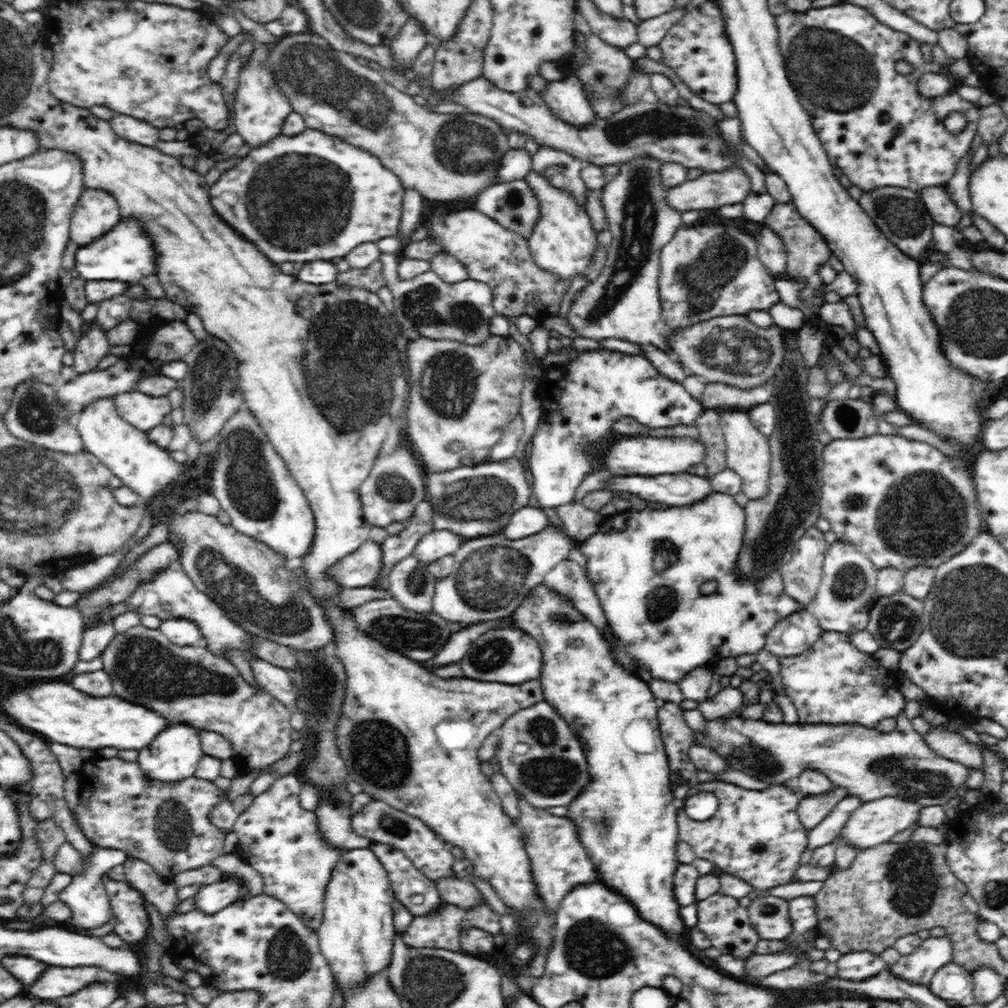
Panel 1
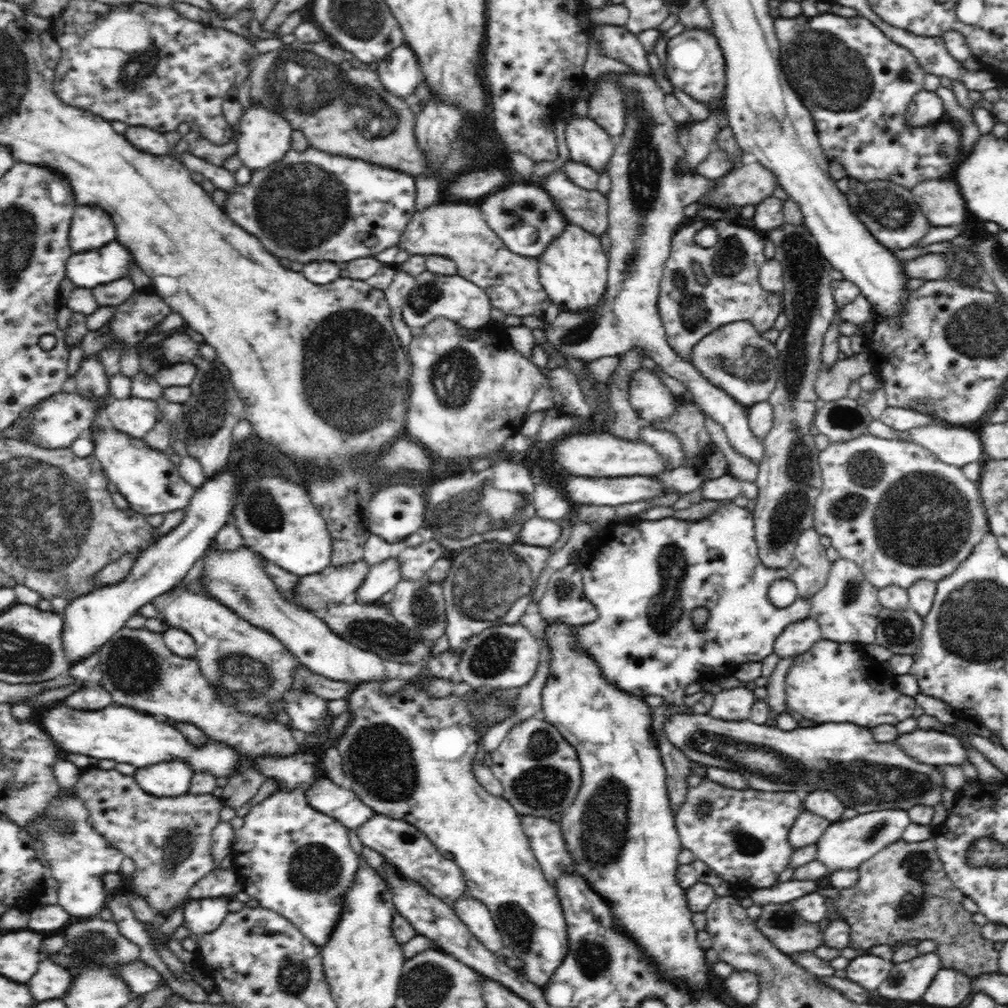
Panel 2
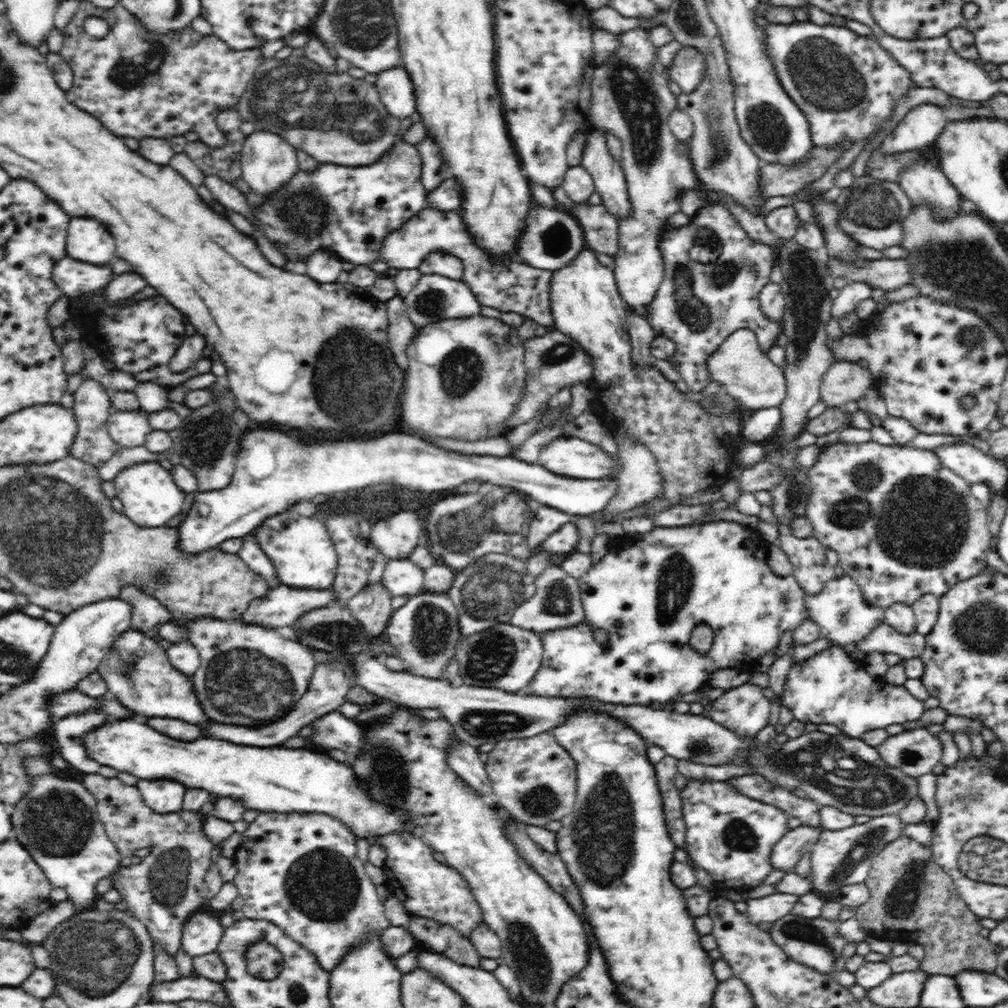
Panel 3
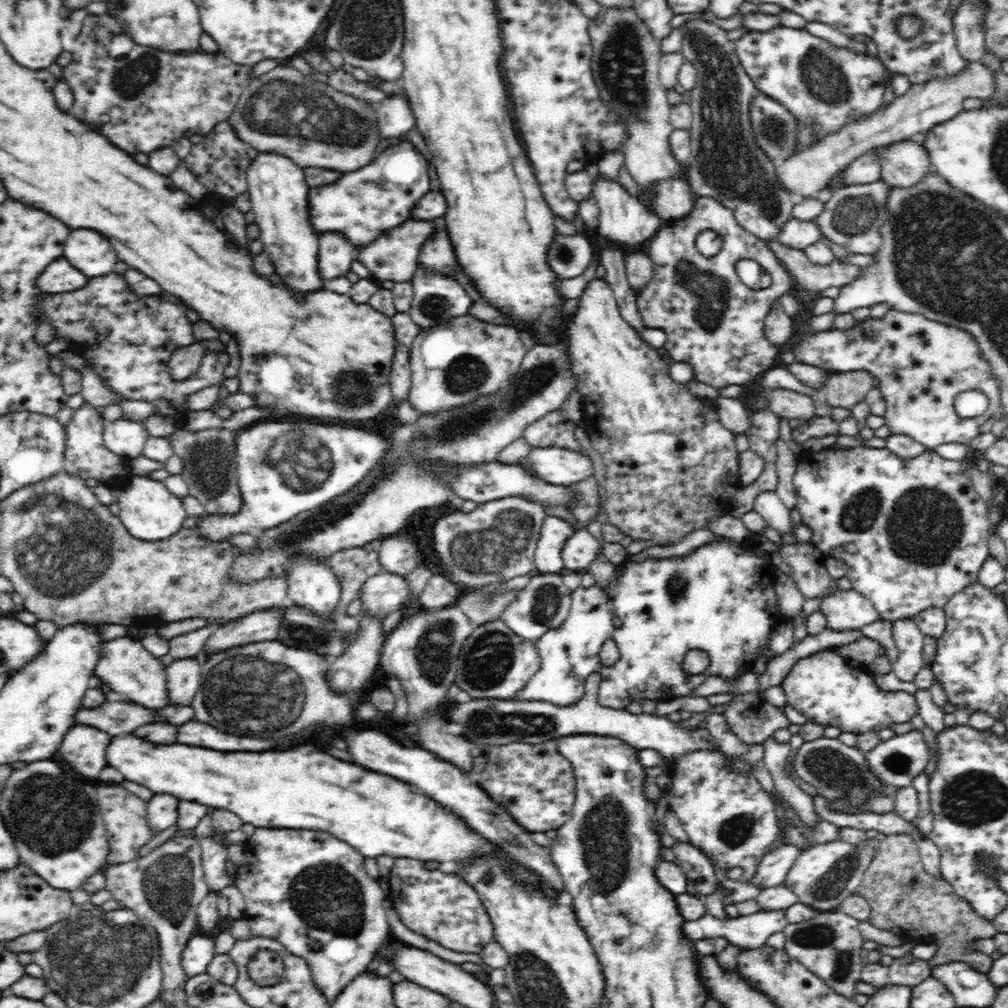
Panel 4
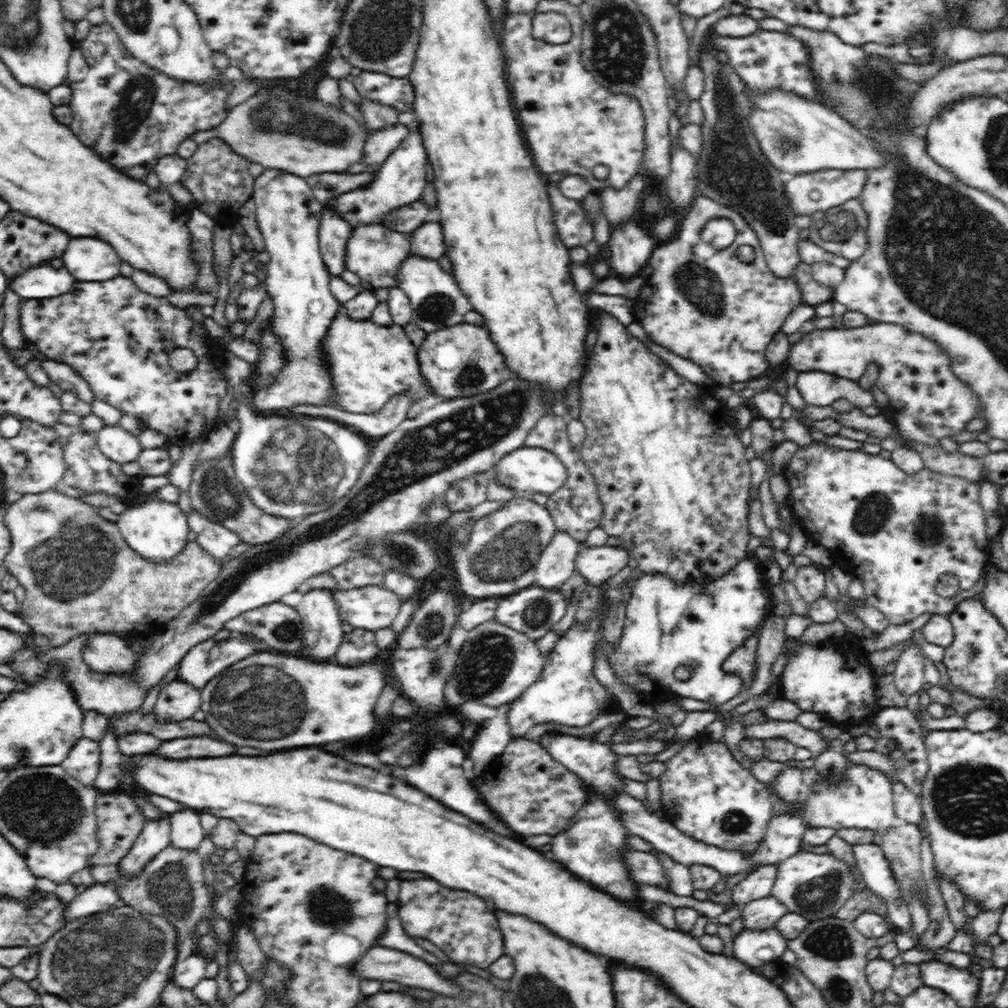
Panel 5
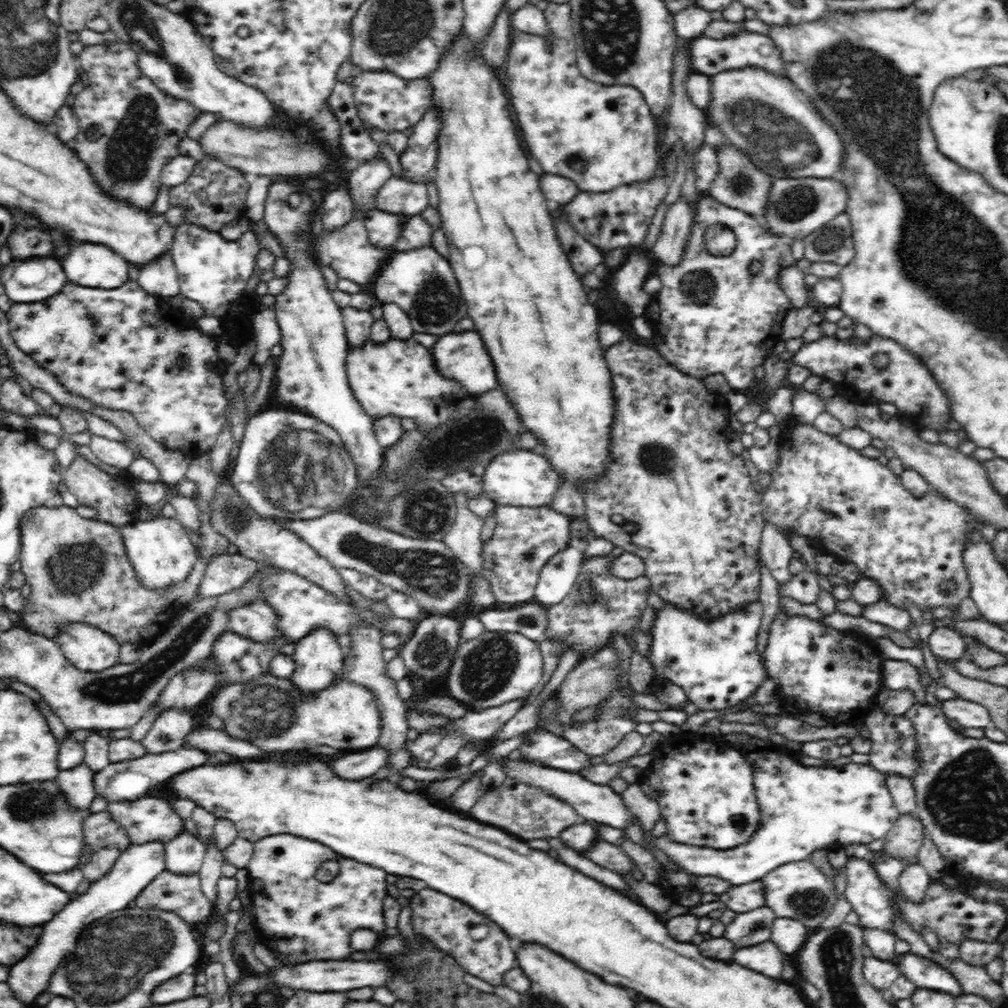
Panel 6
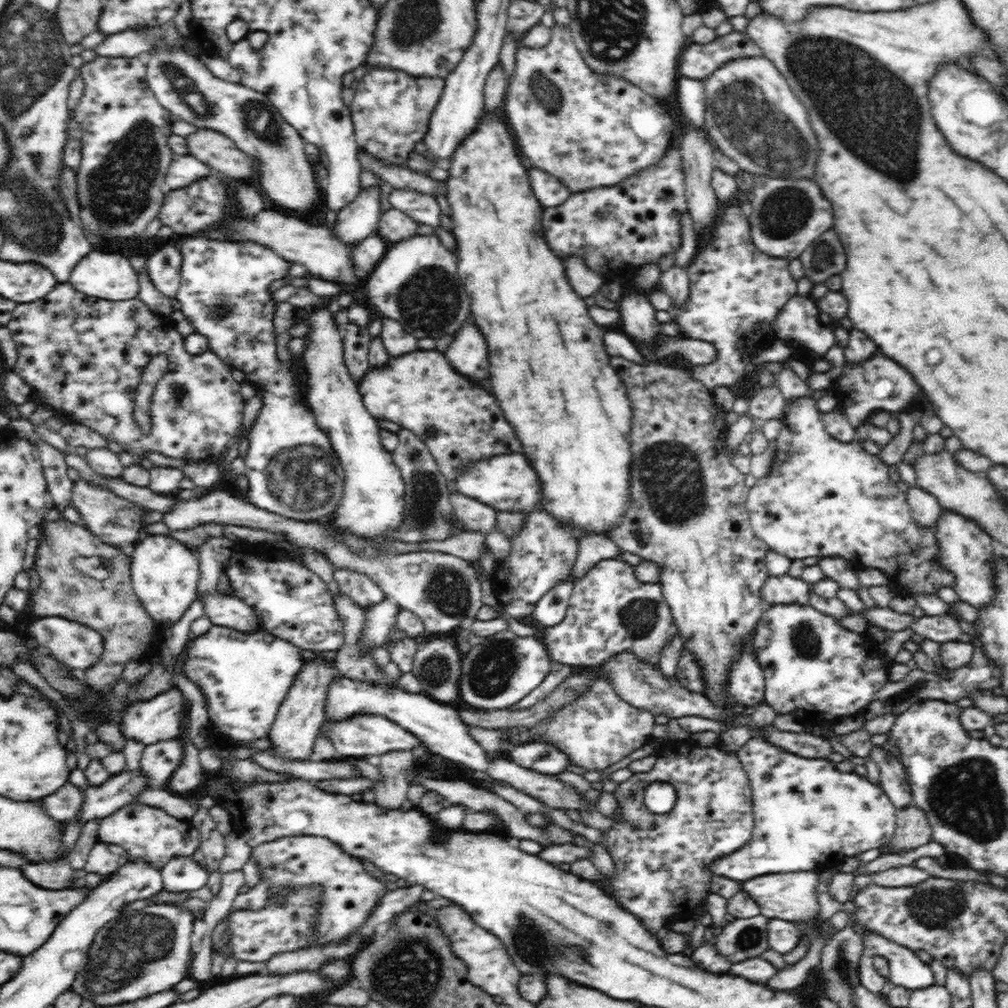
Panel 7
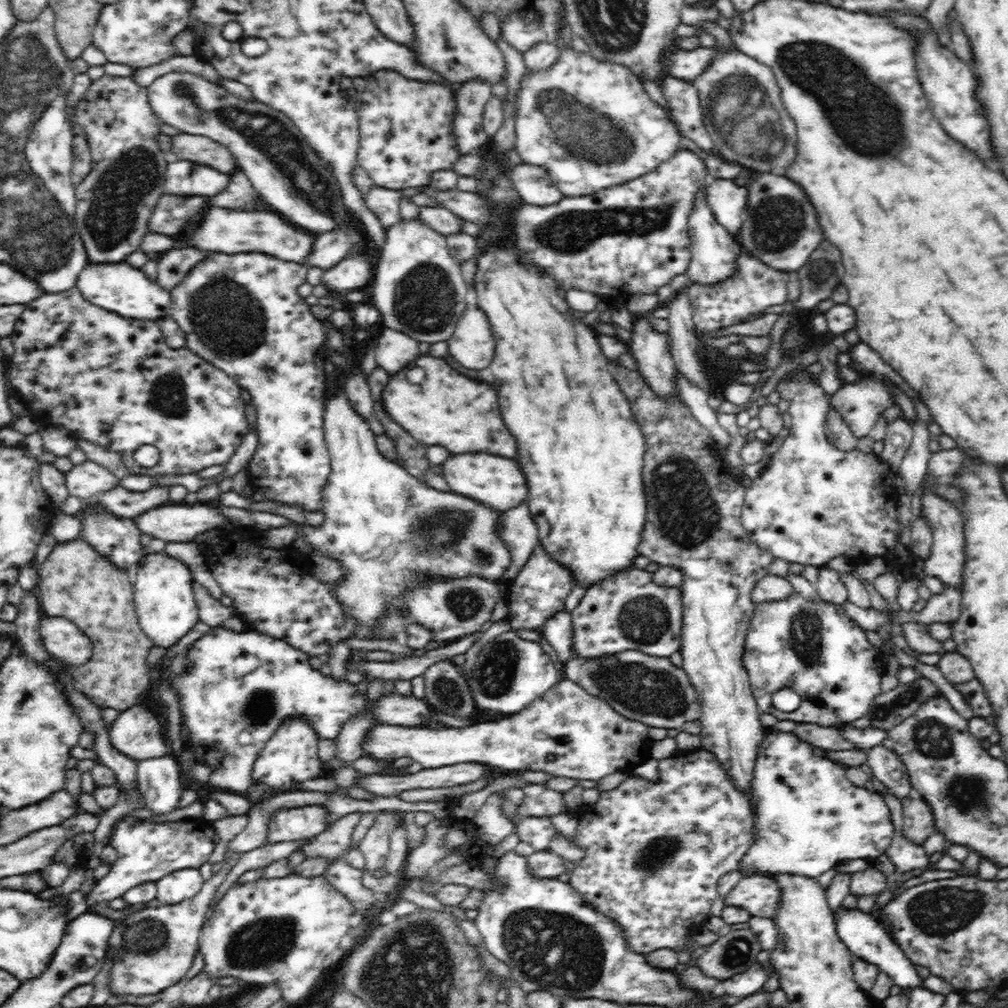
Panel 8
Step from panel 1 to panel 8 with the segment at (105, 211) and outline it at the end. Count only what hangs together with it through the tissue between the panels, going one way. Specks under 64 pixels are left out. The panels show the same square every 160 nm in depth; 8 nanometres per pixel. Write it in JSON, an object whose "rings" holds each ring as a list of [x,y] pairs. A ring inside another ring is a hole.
{"rings":[[[117,261],[114,264],[87,262],[84,270],[78,274],[76,286],[86,300],[108,312],[115,312],[122,318],[157,321],[169,314],[171,293],[156,284],[156,280],[148,278],[142,269],[132,267],[124,261]]]}

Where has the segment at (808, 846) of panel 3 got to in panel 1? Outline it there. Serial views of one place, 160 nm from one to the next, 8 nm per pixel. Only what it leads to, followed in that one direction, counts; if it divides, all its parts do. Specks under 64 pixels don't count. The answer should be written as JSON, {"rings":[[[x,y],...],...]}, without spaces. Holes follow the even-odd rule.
{"rings":[[[832,786],[824,794],[803,796],[803,799],[798,802],[797,815],[805,830],[812,830],[814,826],[822,822],[836,803],[846,796],[848,796],[846,789],[841,786]]]}

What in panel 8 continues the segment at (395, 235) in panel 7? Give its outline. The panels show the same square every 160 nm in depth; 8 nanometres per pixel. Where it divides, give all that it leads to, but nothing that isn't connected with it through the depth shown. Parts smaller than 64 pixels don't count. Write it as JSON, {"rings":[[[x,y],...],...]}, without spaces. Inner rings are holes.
{"rings":[[[374,185],[364,196],[363,202],[378,217],[387,232],[394,223],[402,219],[398,207],[402,198],[404,198],[404,194],[400,190],[389,190]]]}

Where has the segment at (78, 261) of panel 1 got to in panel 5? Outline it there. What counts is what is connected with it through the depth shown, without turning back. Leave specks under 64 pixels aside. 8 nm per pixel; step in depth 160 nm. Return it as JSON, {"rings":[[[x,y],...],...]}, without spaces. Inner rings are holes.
{"rings":[[[59,258],[19,272],[7,286],[20,298],[44,299],[70,292],[77,281]]]}

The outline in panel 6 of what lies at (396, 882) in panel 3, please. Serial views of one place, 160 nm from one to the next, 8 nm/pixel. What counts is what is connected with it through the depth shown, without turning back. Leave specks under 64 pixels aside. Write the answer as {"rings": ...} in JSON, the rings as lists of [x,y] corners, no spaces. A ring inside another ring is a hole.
{"rings":[[[430,888],[418,891],[409,902],[412,909],[411,924],[416,935],[430,940],[435,948],[455,958],[465,972],[498,986],[502,984],[502,976],[510,968],[519,966],[515,942],[502,931],[502,927],[486,919],[466,903]]]}

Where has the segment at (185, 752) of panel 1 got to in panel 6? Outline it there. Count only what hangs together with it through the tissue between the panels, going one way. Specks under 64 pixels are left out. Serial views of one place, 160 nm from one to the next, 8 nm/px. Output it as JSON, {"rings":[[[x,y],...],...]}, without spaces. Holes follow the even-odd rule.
{"rings":[[[152,840],[146,844],[131,844],[121,852],[110,872],[97,882],[90,884],[84,894],[72,900],[54,919],[47,922],[42,930],[38,944],[32,948],[28,956],[22,958],[9,968],[5,980],[15,992],[16,1000],[22,1004],[32,1004],[38,994],[48,990],[50,978],[54,970],[60,966],[62,958],[76,952],[77,941],[83,936],[90,924],[105,918],[111,913],[126,909],[130,902],[136,901],[142,890],[165,870],[165,845]]]}

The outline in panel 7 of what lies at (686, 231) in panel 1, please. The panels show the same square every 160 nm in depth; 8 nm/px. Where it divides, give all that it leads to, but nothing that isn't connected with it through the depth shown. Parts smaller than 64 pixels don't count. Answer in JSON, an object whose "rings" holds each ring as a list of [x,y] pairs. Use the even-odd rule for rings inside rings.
{"rings":[[[728,204],[720,211],[716,224],[710,228],[710,234],[697,246],[693,263],[686,268],[690,279],[690,296],[686,304],[670,306],[667,311],[670,320],[680,327],[685,338],[710,342],[718,351],[716,360],[712,360],[710,364],[692,364],[691,376],[699,380],[704,387],[739,387],[748,373],[749,359],[759,350],[772,346],[778,339],[771,330],[772,321],[780,314],[786,302],[797,294],[797,282],[788,269],[789,261],[788,258],[774,258],[758,250],[751,239],[748,217],[740,209],[740,204]]]}

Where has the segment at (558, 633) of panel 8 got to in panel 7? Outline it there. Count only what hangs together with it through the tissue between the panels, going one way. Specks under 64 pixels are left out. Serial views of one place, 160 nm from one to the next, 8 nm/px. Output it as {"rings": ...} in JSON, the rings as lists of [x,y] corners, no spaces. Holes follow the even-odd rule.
{"rings":[[[570,572],[566,582],[558,582],[536,602],[533,616],[545,628],[552,628],[564,620],[574,586],[572,577]]]}

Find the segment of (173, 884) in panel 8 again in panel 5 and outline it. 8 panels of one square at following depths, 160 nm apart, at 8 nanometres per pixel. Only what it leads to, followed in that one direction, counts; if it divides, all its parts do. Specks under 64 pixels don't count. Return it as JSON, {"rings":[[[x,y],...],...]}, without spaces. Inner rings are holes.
{"rings":[[[190,807],[170,814],[170,840],[172,846],[182,850],[197,850],[202,838],[204,838],[199,814],[200,811]]]}

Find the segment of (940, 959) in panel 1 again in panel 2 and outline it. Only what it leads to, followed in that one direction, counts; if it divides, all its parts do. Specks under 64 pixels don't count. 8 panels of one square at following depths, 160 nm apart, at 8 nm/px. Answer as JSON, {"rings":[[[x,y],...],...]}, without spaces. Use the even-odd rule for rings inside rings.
{"rings":[[[936,952],[918,955],[908,962],[893,964],[890,974],[877,988],[878,994],[888,1000],[905,1000],[920,1004],[923,994],[940,969],[941,960]]]}

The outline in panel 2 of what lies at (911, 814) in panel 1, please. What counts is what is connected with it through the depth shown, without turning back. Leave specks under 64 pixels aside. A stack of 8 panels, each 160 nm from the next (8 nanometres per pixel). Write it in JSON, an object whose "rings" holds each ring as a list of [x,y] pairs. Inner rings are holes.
{"rings":[[[897,808],[874,810],[874,812],[866,812],[866,814],[857,814],[850,820],[831,823],[816,842],[816,859],[828,869],[828,876],[840,870],[858,870],[862,867],[863,862],[877,852],[902,839],[902,834],[910,823],[907,810],[898,810]]]}

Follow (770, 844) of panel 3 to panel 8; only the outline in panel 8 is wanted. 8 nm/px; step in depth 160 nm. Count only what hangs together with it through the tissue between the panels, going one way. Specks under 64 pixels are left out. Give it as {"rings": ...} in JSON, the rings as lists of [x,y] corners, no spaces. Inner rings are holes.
{"rings":[[[698,748],[698,750],[675,753],[670,758],[664,758],[659,761],[658,765],[660,778],[656,781],[650,781],[645,777],[630,776],[618,788],[602,792],[595,805],[587,806],[581,815],[577,815],[578,832],[570,840],[571,844],[584,850],[584,858],[577,860],[572,868],[572,873],[568,882],[574,891],[586,902],[594,905],[602,915],[612,919],[614,923],[619,924],[622,933],[626,937],[628,949],[636,954],[646,955],[661,949],[670,949],[679,953],[687,949],[697,949],[695,935],[698,935],[705,922],[711,917],[710,910],[714,902],[721,898],[717,891],[718,882],[722,876],[730,872],[739,870],[738,860],[744,858],[747,850],[753,842],[755,815],[752,801],[741,790],[738,790],[733,782],[729,779],[727,772],[708,750]]]}

